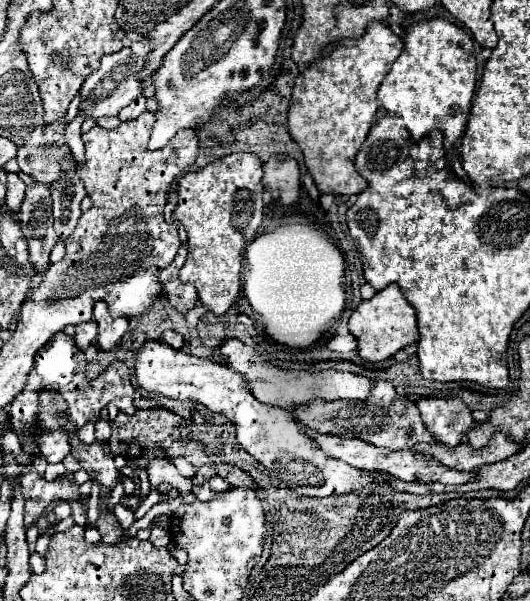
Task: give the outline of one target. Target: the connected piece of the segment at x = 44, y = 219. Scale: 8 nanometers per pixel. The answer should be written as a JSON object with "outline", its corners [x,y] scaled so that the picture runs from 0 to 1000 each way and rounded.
{"outline":[[[62,304],[62,311],[51,311],[47,334],[40,341],[40,351],[32,354],[40,384],[55,408],[55,434],[62,438],[62,448],[70,454],[85,454],[92,444],[92,421],[100,408],[111,401],[104,381],[100,381],[100,354],[92,348],[92,308]]]}

